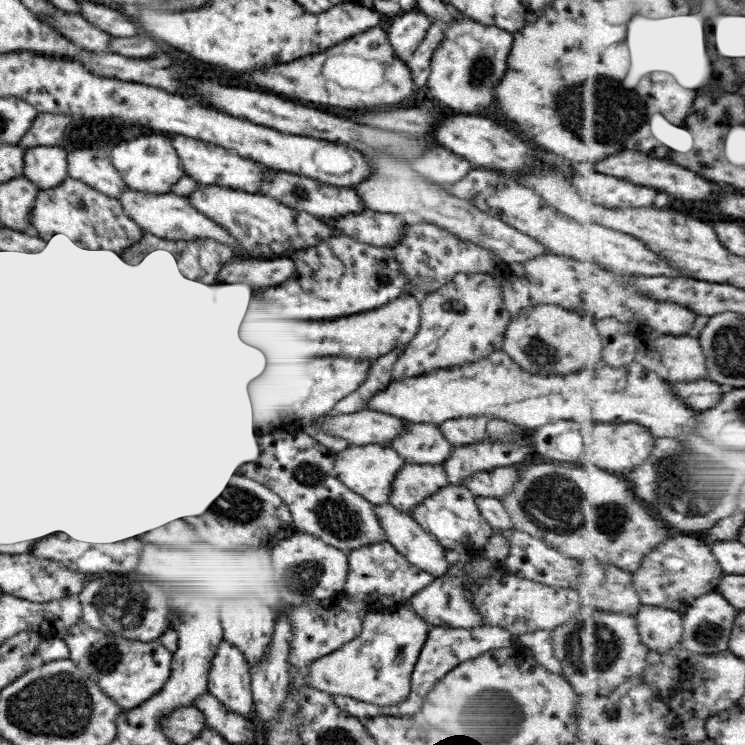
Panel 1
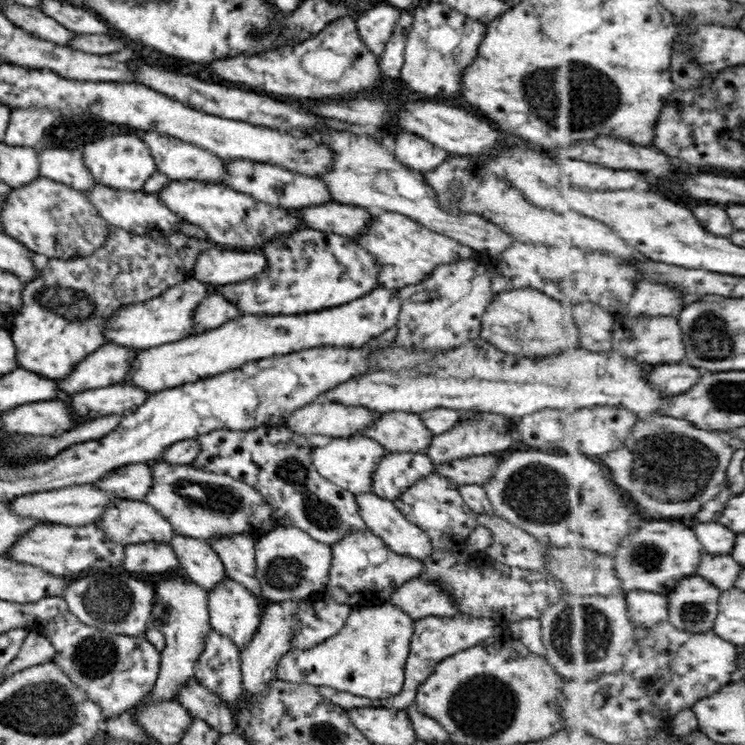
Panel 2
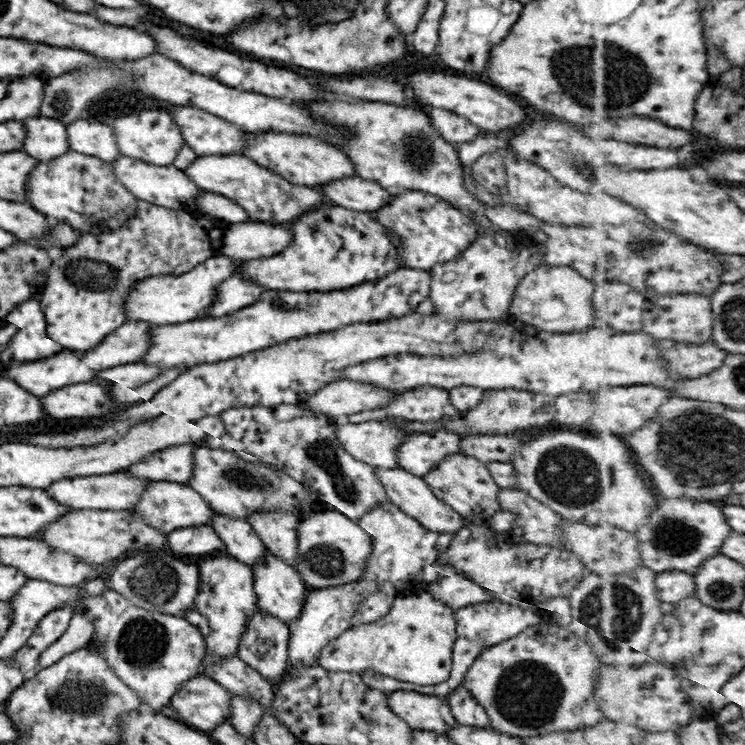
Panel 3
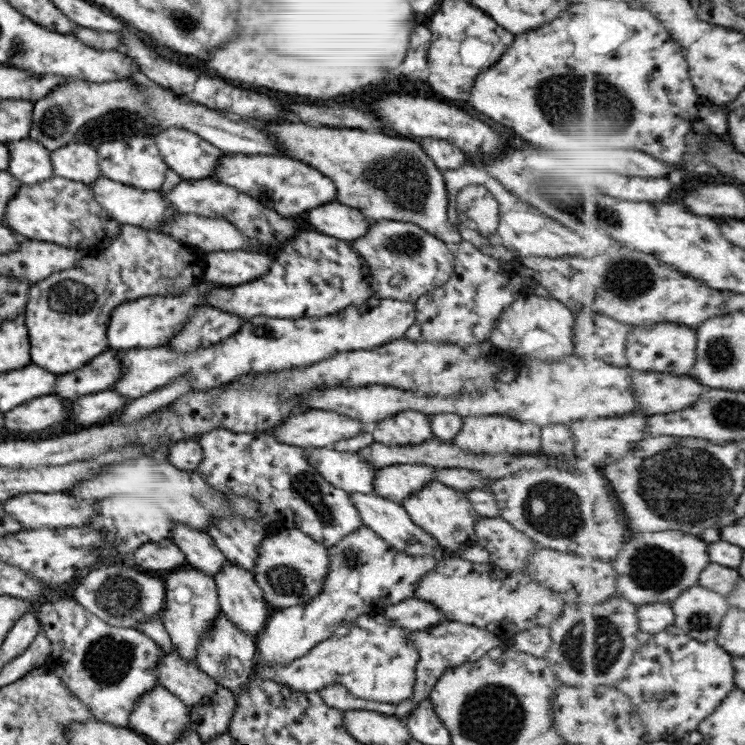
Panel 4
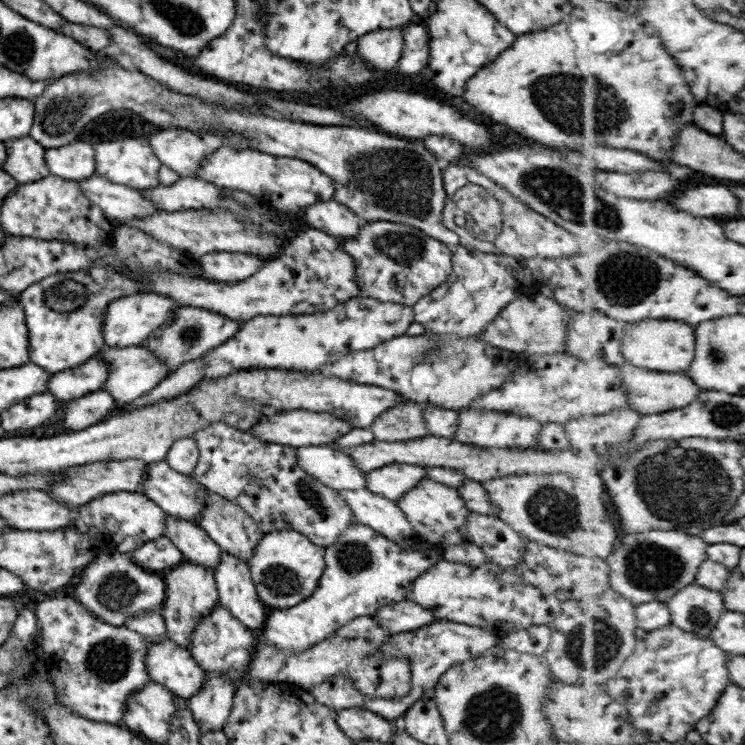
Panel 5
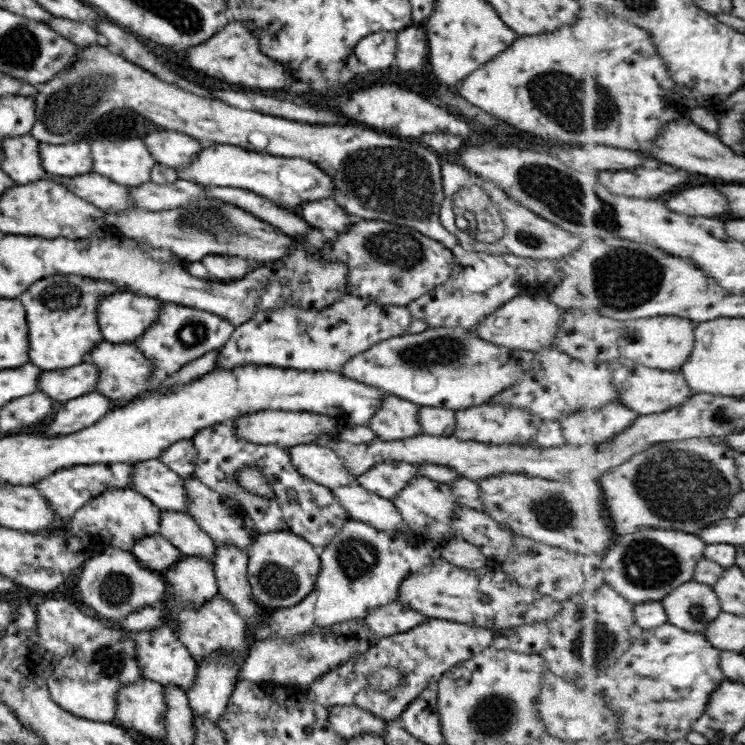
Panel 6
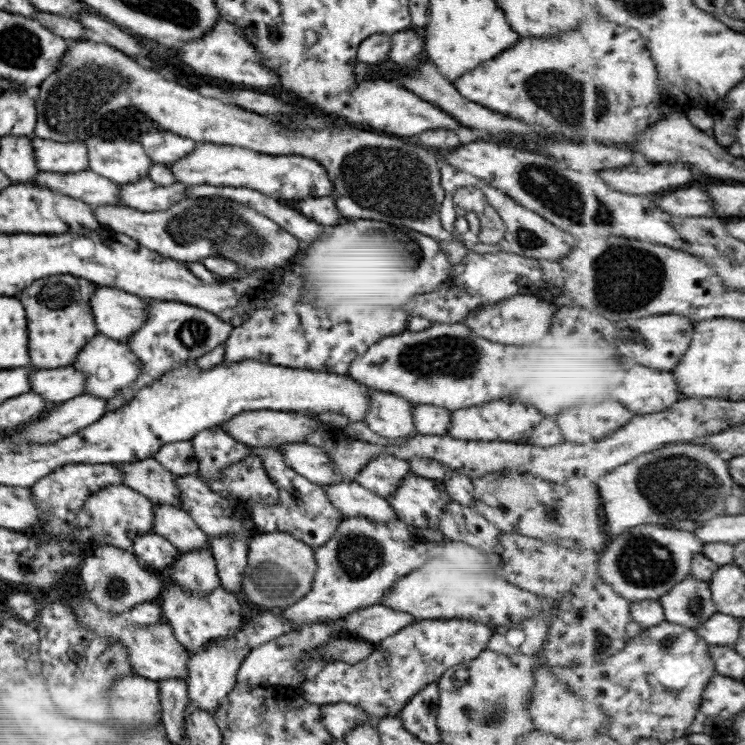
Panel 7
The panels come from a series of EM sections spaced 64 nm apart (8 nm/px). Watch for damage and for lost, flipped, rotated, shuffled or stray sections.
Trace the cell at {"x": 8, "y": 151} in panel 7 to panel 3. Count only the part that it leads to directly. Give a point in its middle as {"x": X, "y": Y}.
{"x": 45, "y": 140}

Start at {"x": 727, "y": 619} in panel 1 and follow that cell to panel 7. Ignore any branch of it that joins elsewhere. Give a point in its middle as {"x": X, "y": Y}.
{"x": 692, "y": 603}

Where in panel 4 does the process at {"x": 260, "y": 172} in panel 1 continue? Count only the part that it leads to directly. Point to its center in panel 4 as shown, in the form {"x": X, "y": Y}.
{"x": 192, "y": 158}

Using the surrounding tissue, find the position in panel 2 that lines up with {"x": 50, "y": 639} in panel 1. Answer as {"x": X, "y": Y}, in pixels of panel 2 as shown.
{"x": 39, "y": 640}

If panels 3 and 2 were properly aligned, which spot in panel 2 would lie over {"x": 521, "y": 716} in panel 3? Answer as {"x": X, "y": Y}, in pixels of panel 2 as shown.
{"x": 475, "y": 728}

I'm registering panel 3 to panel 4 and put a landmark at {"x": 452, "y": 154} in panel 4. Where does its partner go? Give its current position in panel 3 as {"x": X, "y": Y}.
{"x": 463, "y": 124}

